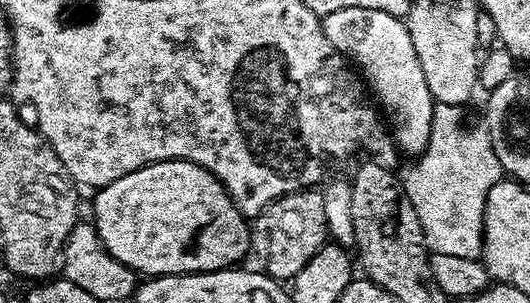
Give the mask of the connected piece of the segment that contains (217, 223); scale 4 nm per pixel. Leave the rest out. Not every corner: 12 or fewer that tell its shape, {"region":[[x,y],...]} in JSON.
{"region":[[153,162],[94,198],[142,276],[234,268],[248,218],[206,168]]}

